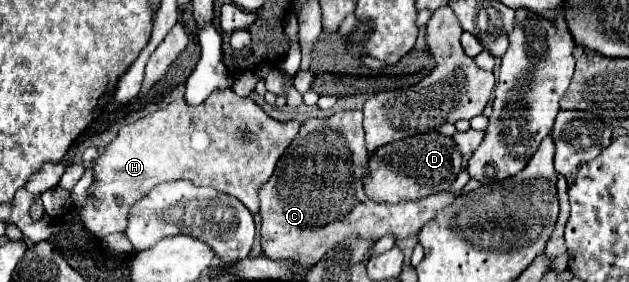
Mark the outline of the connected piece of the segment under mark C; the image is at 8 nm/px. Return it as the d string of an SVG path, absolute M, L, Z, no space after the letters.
M360 110L336 112L330 118L304 122L296 140L278 160L270 180L258 188L264 254L272 260L290 258L300 266L312 266L326 250L342 244L346 238L380 240L382 236L392 236L400 242L416 236L424 222L434 220L438 210L452 206L462 196L440 192L414 202L372 202L362 190L364 158L368 158L368 150Z

